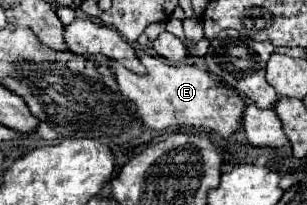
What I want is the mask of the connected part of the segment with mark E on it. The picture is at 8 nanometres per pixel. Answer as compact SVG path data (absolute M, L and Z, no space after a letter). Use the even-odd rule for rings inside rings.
M138 51L136 55L146 67L144 75L132 73L122 63L112 59L108 59L108 65L116 75L122 95L136 103L136 113L146 127L160 131L176 125L196 125L208 127L210 131L216 131L222 137L232 135L240 127L240 117L244 113L246 103L238 91L216 83L206 71L194 65L172 65L158 55L148 55L144 51Z

